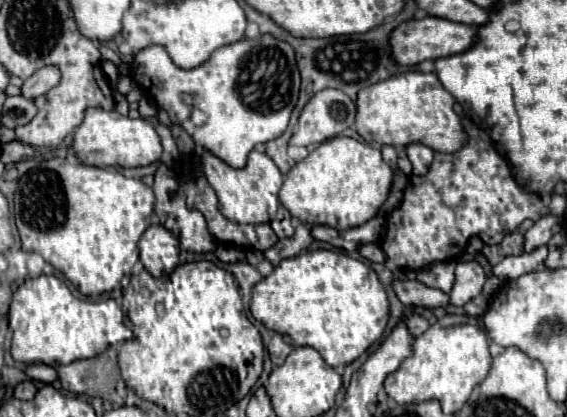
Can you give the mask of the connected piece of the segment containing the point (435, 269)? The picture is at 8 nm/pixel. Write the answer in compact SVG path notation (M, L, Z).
M433 263L425 269L427 277L417 277L421 283L425 283L427 287L437 287L445 293L451 291L453 281L455 281L455 263Z

